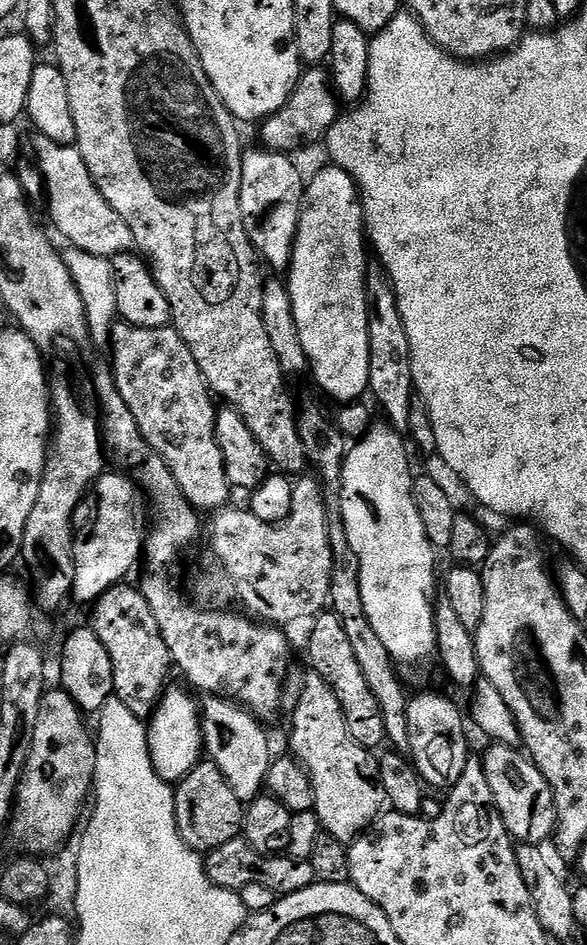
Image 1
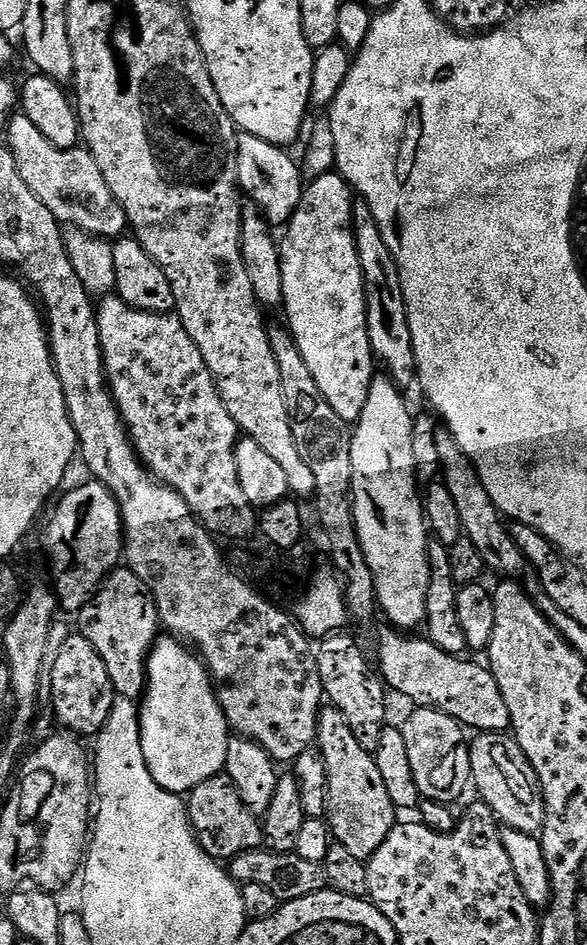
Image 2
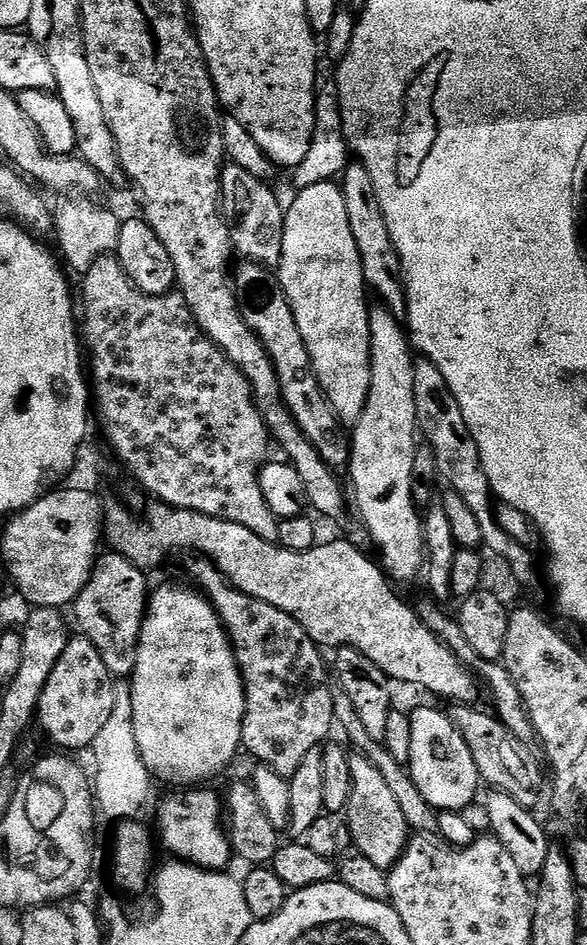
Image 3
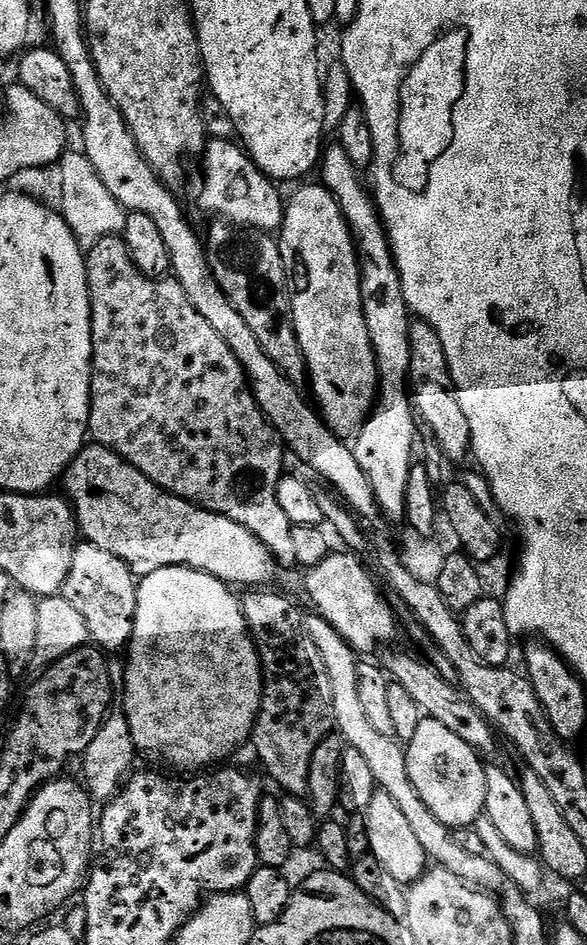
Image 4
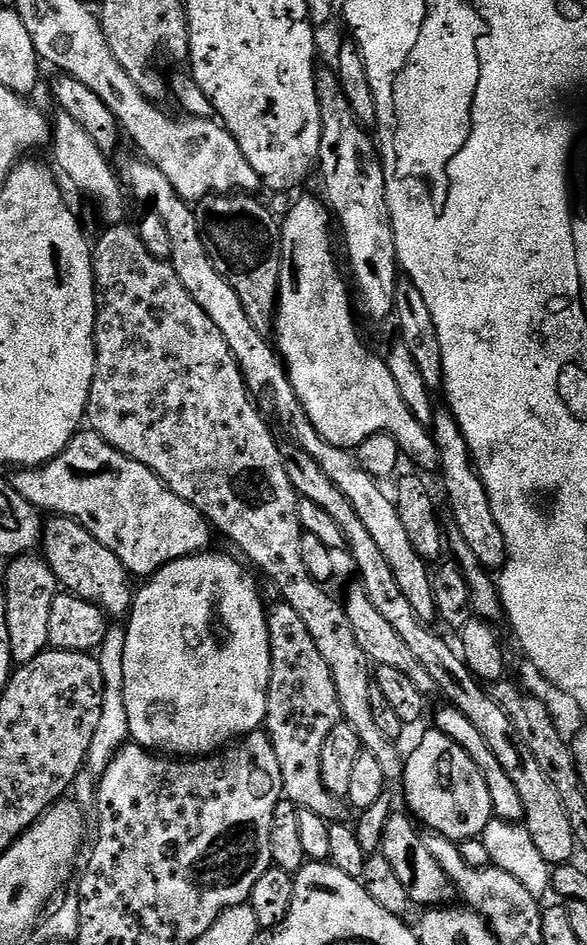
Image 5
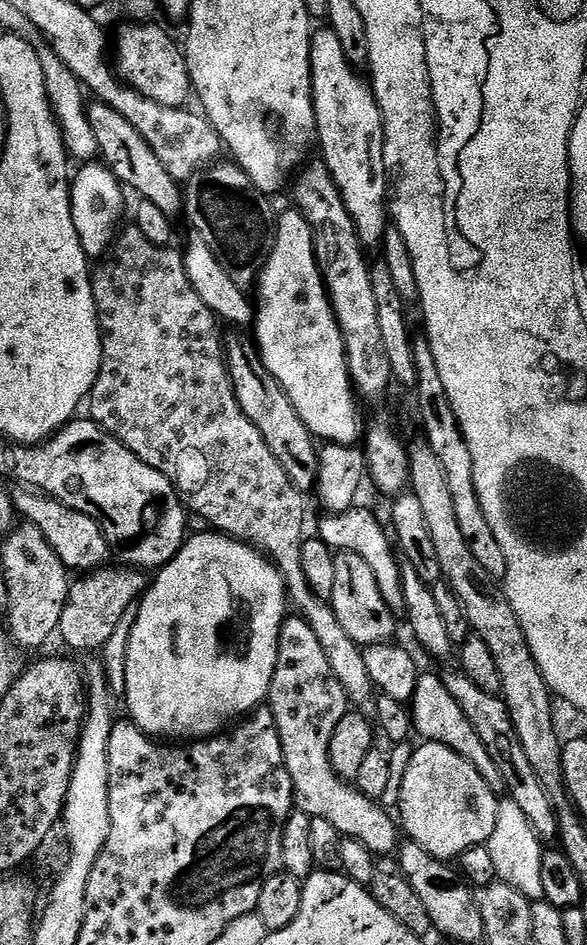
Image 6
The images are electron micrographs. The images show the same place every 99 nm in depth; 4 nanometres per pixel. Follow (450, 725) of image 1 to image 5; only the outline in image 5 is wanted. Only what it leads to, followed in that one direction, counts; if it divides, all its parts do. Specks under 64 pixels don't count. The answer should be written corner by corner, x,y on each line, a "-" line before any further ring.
429,730
417,742
416,749
407,753
403,788
407,811
419,823
421,820
427,831
436,832
448,840
461,842
483,837
487,824
494,819
486,778
482,778
470,754
441,732

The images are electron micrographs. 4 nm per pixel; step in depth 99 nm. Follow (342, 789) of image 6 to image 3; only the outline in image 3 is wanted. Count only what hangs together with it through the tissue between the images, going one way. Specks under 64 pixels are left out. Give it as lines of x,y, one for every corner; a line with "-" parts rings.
209,560
193,561
188,568
191,583
207,596
220,615
244,679
246,714
240,739
243,751
257,756
263,767
291,778
302,766
302,758
320,748
334,729
334,688
328,685
330,672
324,669
321,649
290,614
270,606
270,602
242,594

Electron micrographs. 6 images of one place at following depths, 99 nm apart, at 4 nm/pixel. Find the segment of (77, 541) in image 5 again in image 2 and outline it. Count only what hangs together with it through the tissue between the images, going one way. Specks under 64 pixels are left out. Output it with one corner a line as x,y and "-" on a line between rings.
127,566
117,567
96,589
91,602
78,614
78,620
79,635
84,636
86,642
98,650
102,662
106,662
106,670
110,673
110,682
117,696
139,701
148,686
148,655
158,639
156,628
161,627
152,589

